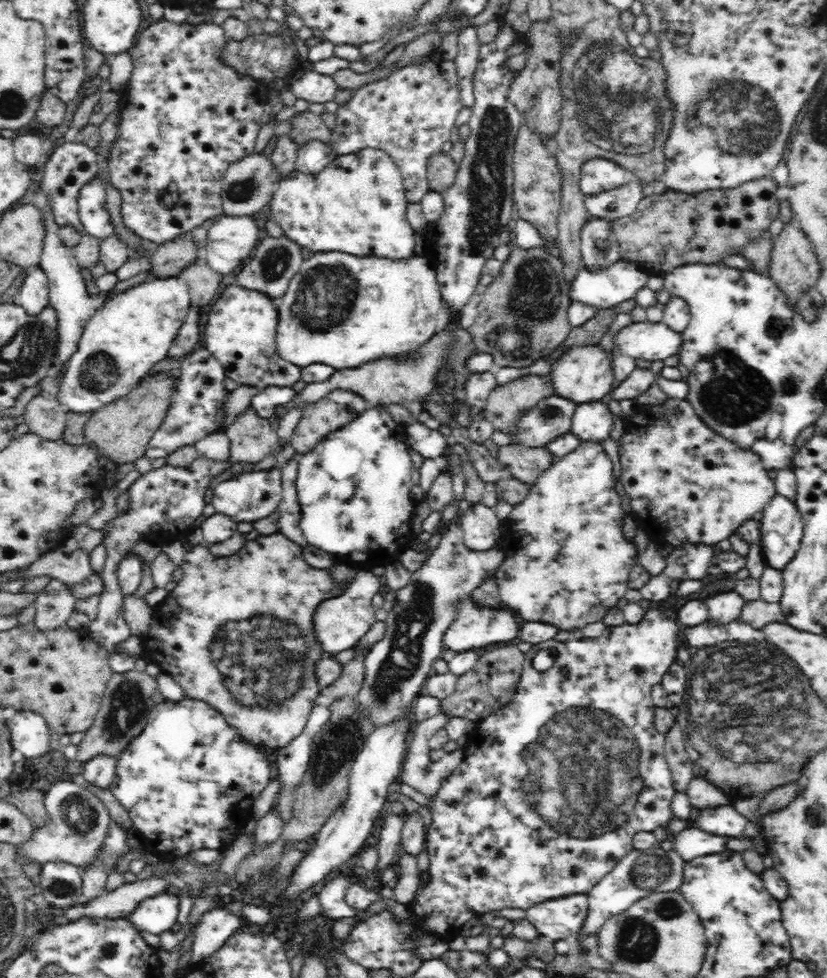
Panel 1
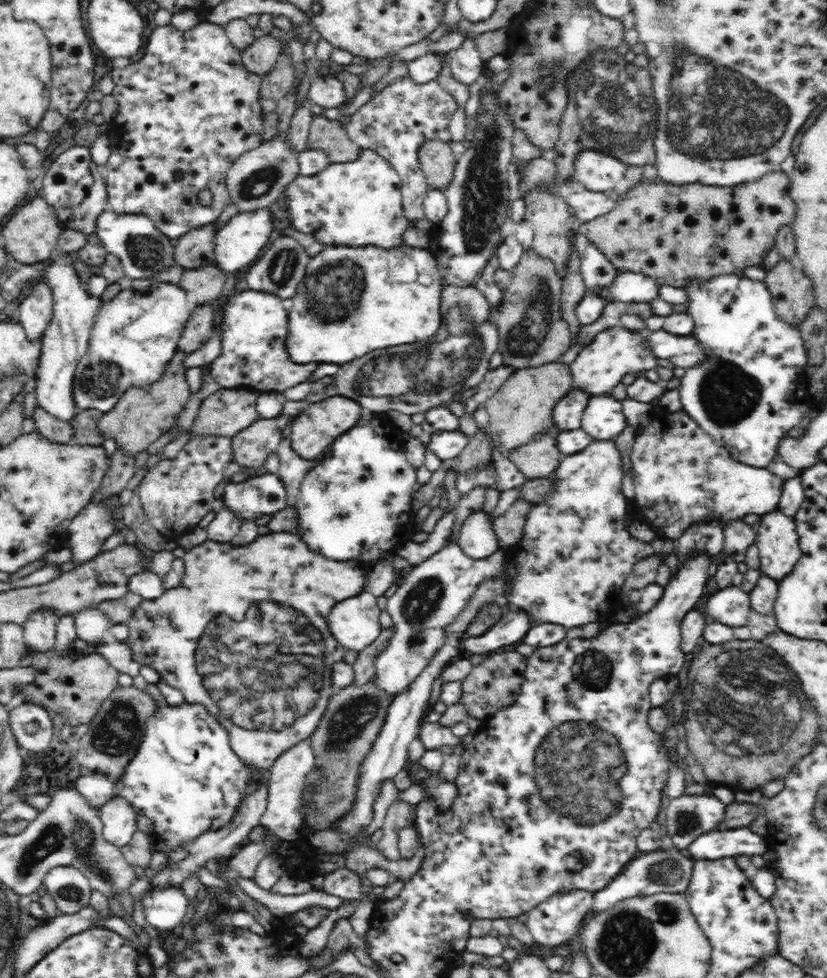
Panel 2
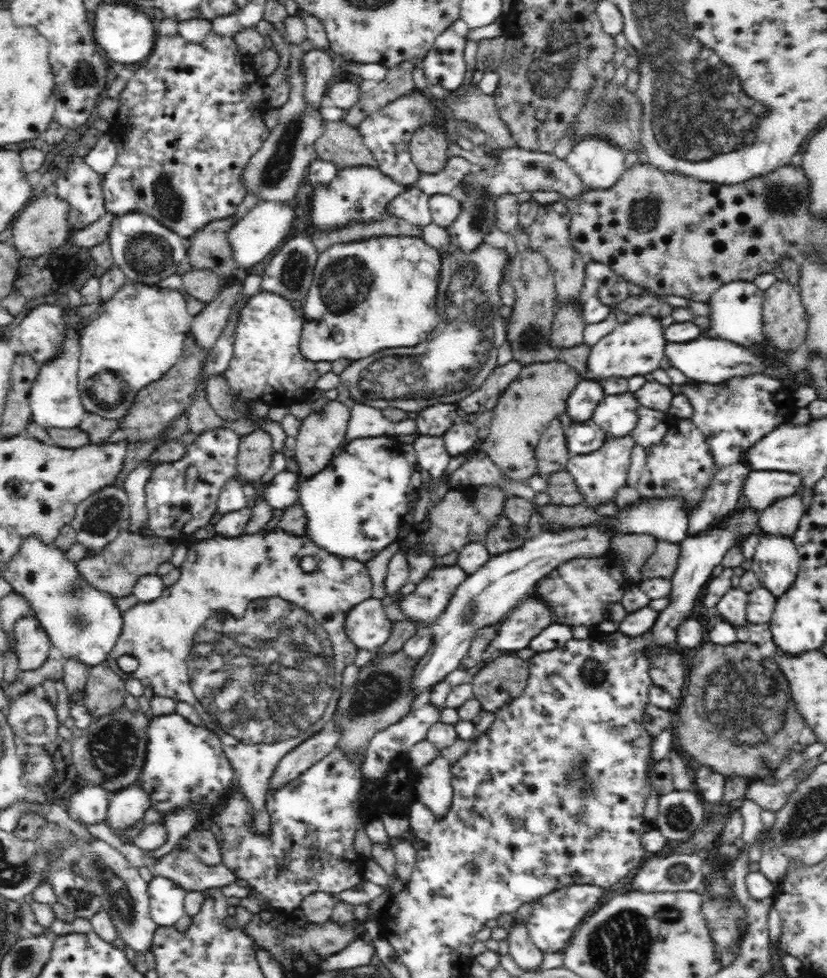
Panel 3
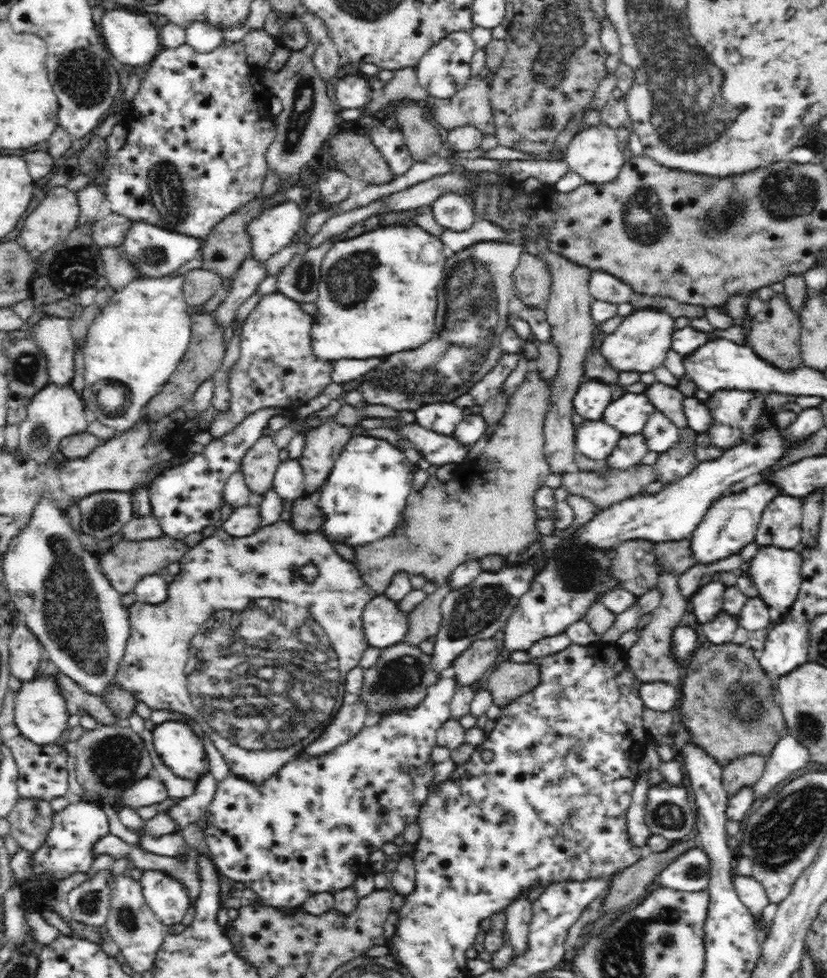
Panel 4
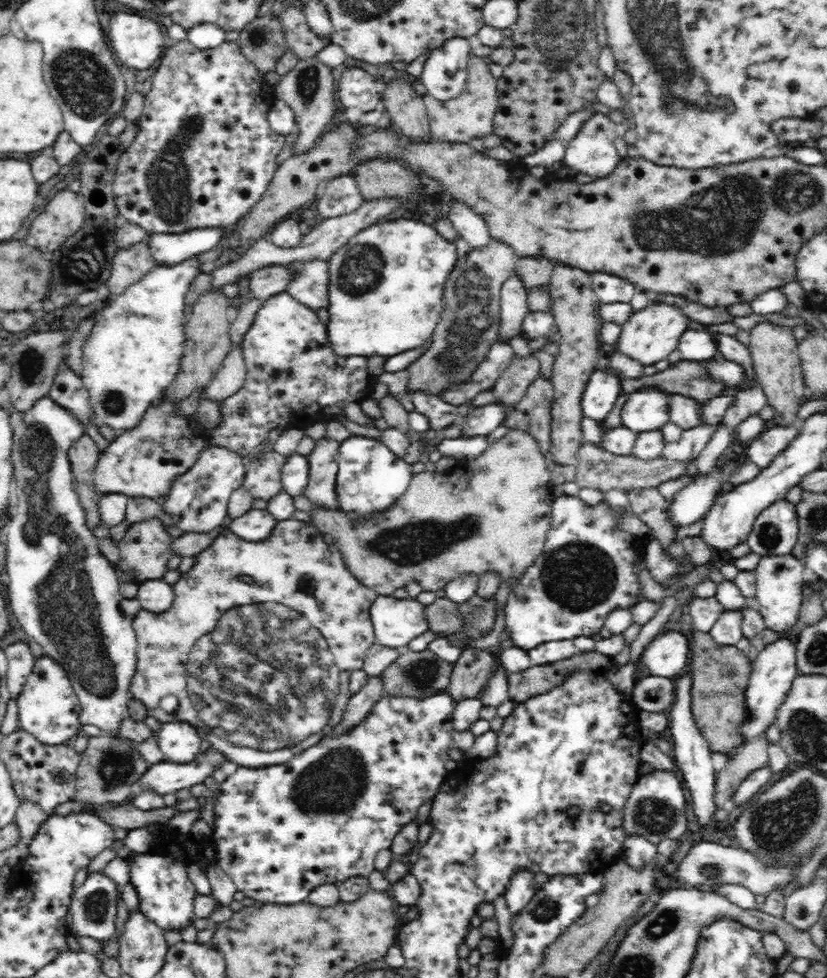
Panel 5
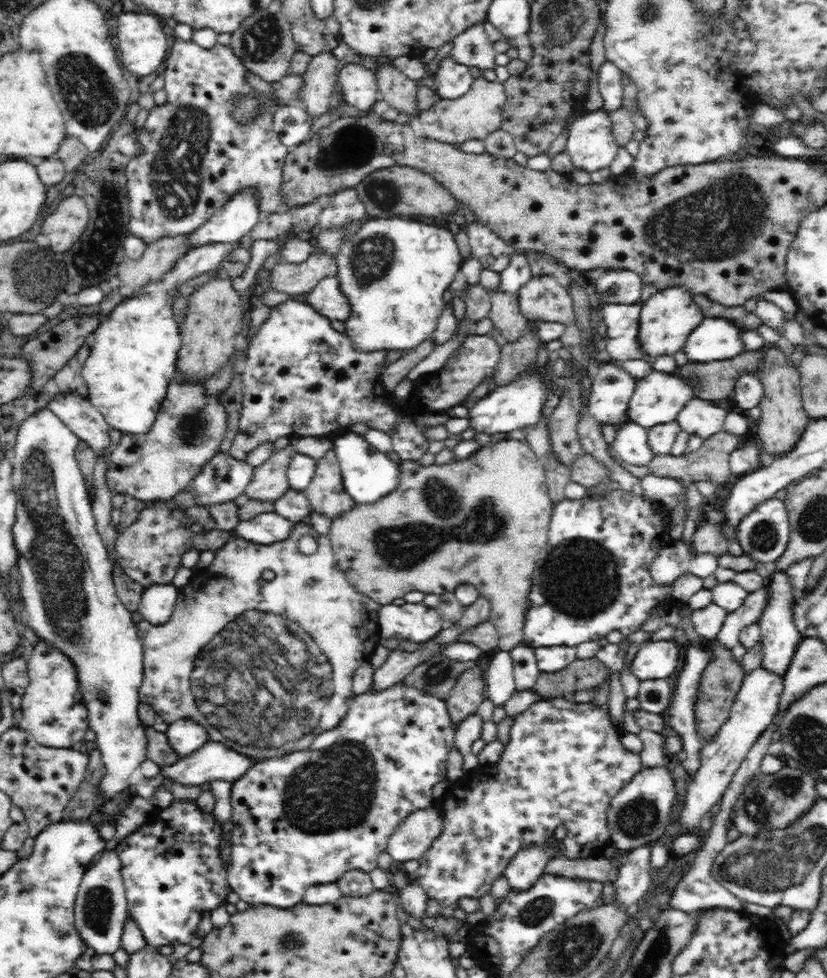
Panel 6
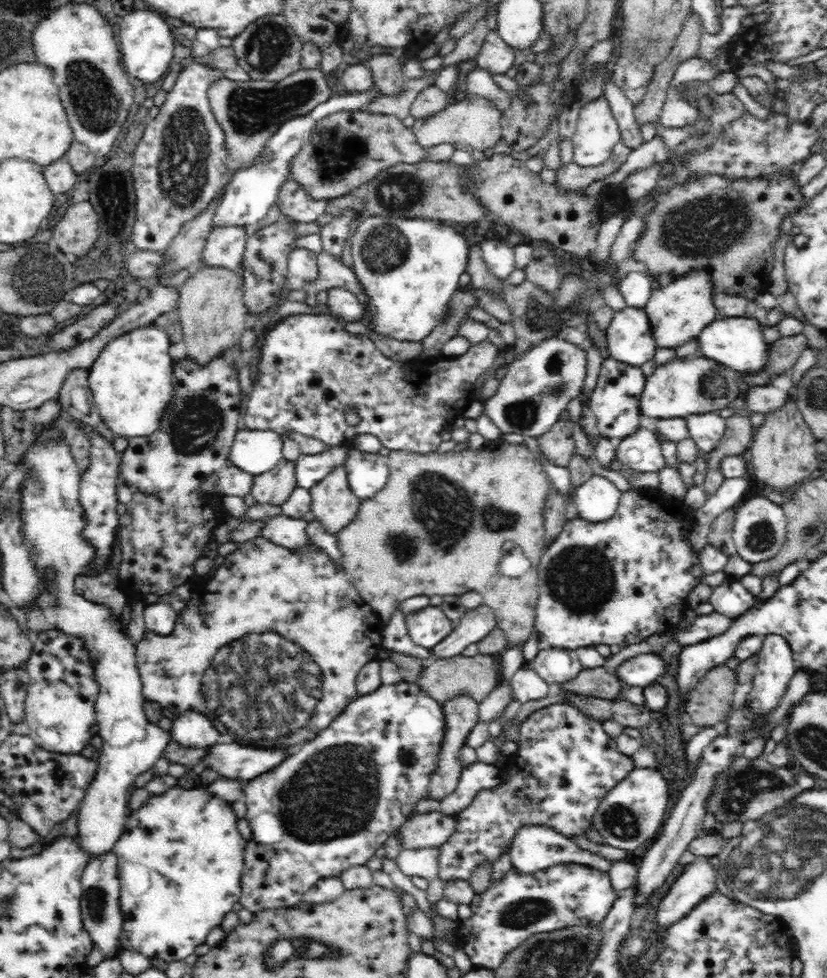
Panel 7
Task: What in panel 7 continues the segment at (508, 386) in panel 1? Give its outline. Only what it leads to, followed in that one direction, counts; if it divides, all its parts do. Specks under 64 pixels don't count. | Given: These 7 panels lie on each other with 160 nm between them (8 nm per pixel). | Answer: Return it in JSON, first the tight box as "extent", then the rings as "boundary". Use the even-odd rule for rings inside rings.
{"extent":[335,442,553,648],"boundary":[[[503,442],[498,446],[498,448],[494,448],[494,450],[469,450],[464,449],[463,451],[454,452],[451,451],[449,453],[440,454],[439,452],[432,452],[428,455],[416,455],[416,453],[408,453],[405,451],[392,451],[388,455],[388,467],[391,468],[390,471],[390,479],[388,482],[388,485],[381,491],[378,492],[372,499],[364,499],[359,504],[358,512],[356,513],[356,516],[354,519],[352,519],[342,530],[339,530],[335,536],[337,540],[338,550],[340,550],[340,554],[342,554],[342,570],[345,572],[345,575],[348,577],[348,580],[351,581],[352,586],[357,590],[357,593],[379,614],[379,616],[382,619],[382,623],[387,625],[389,623],[390,617],[392,616],[392,613],[400,607],[400,604],[403,600],[406,600],[406,598],[410,598],[411,596],[418,596],[418,595],[424,595],[424,596],[446,596],[447,594],[452,595],[458,595],[462,594],[466,591],[476,591],[479,592],[482,595],[483,603],[486,606],[490,607],[490,610],[492,610],[492,614],[494,615],[496,624],[495,626],[498,627],[504,634],[506,639],[506,648],[512,648],[516,646],[523,645],[531,636],[532,633],[534,633],[535,630],[535,608],[537,605],[537,567],[539,566],[539,562],[541,560],[541,554],[543,550],[543,546],[547,541],[547,528],[545,525],[545,520],[543,516],[543,510],[545,508],[545,502],[547,501],[548,496],[548,490],[549,488],[553,487],[553,483],[551,482],[550,478],[547,476],[547,473],[545,472],[545,468],[538,459],[530,452],[530,450],[524,445],[524,444],[509,444],[506,442]],[[504,554],[510,554],[510,556],[514,556],[516,554],[516,558],[520,558],[520,554],[524,556],[524,560],[528,560],[530,564],[528,564],[528,570],[518,570],[520,574],[518,576],[508,576],[502,572],[502,566],[500,566],[500,560],[502,560],[502,556]]]}

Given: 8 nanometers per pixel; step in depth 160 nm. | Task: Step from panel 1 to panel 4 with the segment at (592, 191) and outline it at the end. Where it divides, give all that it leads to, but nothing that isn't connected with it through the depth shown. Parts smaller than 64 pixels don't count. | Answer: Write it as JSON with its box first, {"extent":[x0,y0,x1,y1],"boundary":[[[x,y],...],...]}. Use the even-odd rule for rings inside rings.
{"extent":[564,121,626,183],"boundary":[[[600,121],[598,124],[588,126],[574,134],[564,150],[564,159],[569,170],[582,176],[586,183],[609,183],[618,176],[621,168],[626,164],[626,158],[622,155],[623,146],[624,143],[616,138],[614,129]]]}

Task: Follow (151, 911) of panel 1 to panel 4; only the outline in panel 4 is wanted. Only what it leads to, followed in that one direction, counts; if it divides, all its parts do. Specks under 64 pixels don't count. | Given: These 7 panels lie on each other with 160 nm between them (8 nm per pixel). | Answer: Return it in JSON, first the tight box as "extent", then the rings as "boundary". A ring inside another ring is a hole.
{"extent":[139,870,191,928],"boundary":[[[157,870],[143,871],[139,881],[146,903],[157,920],[166,928],[180,924],[191,900],[186,887]]]}

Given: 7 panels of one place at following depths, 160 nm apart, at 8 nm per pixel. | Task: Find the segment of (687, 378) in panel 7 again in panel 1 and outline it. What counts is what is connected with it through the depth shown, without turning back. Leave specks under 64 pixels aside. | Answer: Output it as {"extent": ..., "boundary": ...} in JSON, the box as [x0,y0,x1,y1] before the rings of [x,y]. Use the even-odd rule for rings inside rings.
{"extent":[570,400,617,443],"boundary":[[[601,400],[576,405],[570,433],[585,442],[601,443],[609,438],[617,417]]]}

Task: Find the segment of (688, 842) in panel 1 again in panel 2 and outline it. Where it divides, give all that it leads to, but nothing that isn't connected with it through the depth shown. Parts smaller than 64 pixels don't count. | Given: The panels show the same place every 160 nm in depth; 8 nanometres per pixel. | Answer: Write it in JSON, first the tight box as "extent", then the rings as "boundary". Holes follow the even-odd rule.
{"extent":[688,827,767,860],"boundary":[[[749,827],[701,834],[688,845],[688,854],[696,860],[716,860],[740,855],[763,856],[767,851],[763,835],[754,834]]]}

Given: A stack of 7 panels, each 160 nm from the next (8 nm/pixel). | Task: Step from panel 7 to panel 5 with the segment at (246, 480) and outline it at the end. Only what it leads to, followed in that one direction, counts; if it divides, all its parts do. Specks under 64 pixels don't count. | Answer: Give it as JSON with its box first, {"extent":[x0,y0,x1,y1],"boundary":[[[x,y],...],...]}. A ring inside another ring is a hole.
{"extent":[160,444,246,533],"boundary":[[[208,444],[187,472],[174,480],[168,494],[160,499],[160,503],[168,514],[174,516],[180,530],[206,533],[220,528],[227,515],[230,494],[240,489],[244,482],[246,469],[242,460],[243,457],[232,448]]]}

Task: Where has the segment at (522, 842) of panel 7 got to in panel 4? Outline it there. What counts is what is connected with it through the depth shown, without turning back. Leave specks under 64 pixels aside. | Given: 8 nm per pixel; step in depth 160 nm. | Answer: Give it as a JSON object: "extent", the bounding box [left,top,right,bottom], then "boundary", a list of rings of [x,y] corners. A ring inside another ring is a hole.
{"extent":[503,896,533,957],"boundary":[[[522,896],[503,911],[507,919],[505,929],[508,934],[508,942],[516,957],[523,956],[530,950],[528,934],[533,916],[531,904],[527,896]]]}

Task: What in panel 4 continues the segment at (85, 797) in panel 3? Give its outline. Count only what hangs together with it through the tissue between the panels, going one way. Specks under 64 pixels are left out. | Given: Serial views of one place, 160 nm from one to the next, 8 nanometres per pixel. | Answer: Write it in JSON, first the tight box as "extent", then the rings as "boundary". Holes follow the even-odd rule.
{"extent":[31,800,110,891],"boundary":[[[82,800],[74,804],[69,803],[66,808],[54,813],[52,828],[48,832],[46,842],[33,853],[31,879],[40,886],[40,891],[50,891],[56,882],[74,872],[87,873],[94,860],[90,850],[92,843],[108,833],[110,833],[108,816],[96,802]]]}

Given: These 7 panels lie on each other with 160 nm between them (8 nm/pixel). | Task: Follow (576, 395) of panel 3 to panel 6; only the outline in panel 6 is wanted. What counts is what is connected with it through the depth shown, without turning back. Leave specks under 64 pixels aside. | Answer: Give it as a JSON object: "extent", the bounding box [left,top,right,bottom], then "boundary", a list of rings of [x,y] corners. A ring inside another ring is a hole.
{"extent":[588,359,637,426],"boundary":[[[604,359],[590,382],[588,414],[600,424],[622,426],[637,381],[613,361]]]}

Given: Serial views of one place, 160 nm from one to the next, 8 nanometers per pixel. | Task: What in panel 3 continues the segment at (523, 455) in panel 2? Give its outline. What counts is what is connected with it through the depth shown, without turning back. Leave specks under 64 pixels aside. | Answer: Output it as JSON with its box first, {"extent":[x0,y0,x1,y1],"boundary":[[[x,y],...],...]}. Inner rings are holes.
{"extent":[534,420,571,477],"boundary":[[[560,420],[553,421],[540,440],[534,446],[536,455],[536,475],[546,477],[548,474],[564,471],[571,457],[566,447],[566,434]]]}

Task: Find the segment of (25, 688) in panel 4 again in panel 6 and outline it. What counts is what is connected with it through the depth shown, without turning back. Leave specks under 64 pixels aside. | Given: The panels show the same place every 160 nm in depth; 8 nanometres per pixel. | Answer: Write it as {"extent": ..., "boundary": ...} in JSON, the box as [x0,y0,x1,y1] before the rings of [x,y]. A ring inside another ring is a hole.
{"extent":[21,639,89,748],"boundary":[[[41,639],[34,646],[31,658],[27,662],[29,672],[29,683],[22,697],[21,711],[24,722],[28,724],[28,731],[38,743],[52,748],[71,748],[75,742],[84,739],[86,731],[89,729],[87,721],[87,711],[78,690],[76,680],[76,669],[67,656],[50,647]]]}

